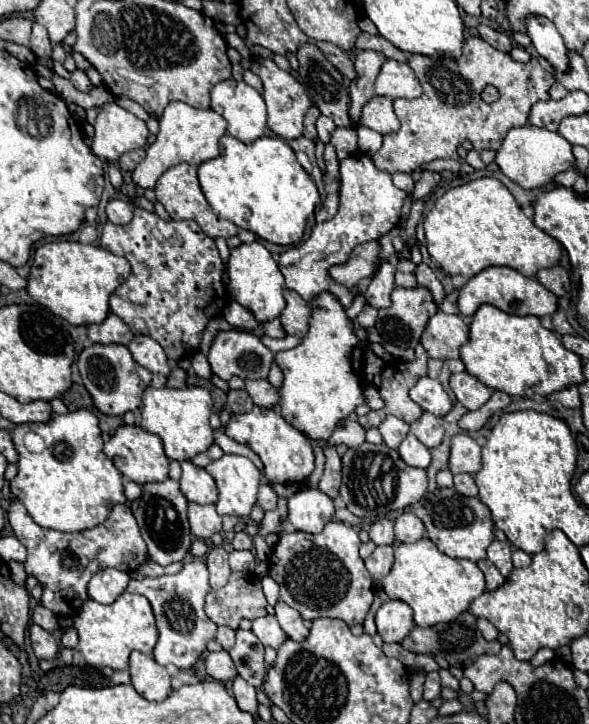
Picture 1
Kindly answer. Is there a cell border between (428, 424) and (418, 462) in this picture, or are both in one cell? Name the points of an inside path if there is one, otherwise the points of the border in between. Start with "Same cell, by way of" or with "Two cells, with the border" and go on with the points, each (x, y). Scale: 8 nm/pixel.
Two cells, with the border (410, 431), (413, 434), (415, 434), (415, 436), (423, 444), (425, 444), (427, 448), (430, 449)

